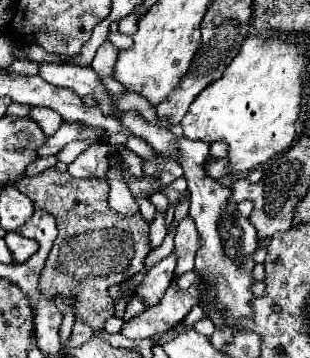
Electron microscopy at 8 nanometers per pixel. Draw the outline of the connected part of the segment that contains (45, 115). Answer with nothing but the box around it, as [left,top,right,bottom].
[30,107,64,129]

